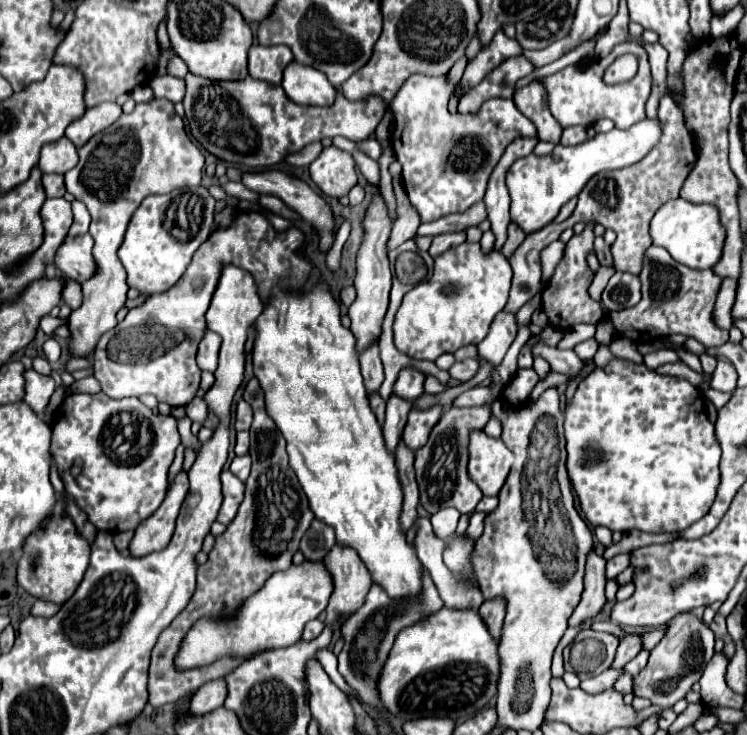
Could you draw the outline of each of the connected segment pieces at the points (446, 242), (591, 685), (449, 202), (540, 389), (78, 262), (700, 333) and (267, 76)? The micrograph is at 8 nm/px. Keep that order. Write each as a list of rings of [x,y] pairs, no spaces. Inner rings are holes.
[[[465,230],[435,236],[435,238],[433,238],[433,244],[431,244],[431,248],[429,248],[429,254],[431,254],[431,256],[439,256],[439,254],[443,254],[445,250],[449,250],[449,248],[453,248],[453,246],[463,244],[463,242],[465,242],[465,238],[467,238],[467,236],[465,236]]]
[[[611,668],[611,670],[607,670],[607,672],[603,672],[603,674],[595,676],[595,678],[583,680],[583,682],[581,682],[581,690],[589,692],[589,694],[599,694],[599,692],[603,692],[603,690],[613,688],[615,680],[617,680],[621,674],[623,674],[623,670],[613,670],[613,668]]]
[[[411,74],[405,80],[403,88],[399,88],[399,92],[395,94],[395,100],[391,100],[389,104],[389,110],[395,116],[395,130],[391,132],[391,144],[395,148],[397,160],[403,166],[403,184],[409,194],[409,200],[419,210],[423,222],[433,222],[441,216],[455,212],[465,212],[473,204],[481,202],[487,190],[489,176],[497,166],[499,158],[503,156],[505,148],[519,136],[537,136],[535,126],[515,108],[513,100],[491,98],[475,114],[461,114],[461,112],[451,114],[447,110],[447,102],[457,88],[459,82],[451,84],[447,76]]]
[[[549,372],[549,376],[545,378],[545,380],[541,380],[535,388],[533,388],[533,392],[531,392],[531,396],[529,396],[529,402],[535,402],[547,388],[551,388],[551,386],[557,386],[557,384],[563,384],[567,382],[567,377],[563,374],[557,374],[557,372]]]
[[[91,234],[65,236],[63,244],[55,252],[53,264],[61,274],[67,274],[69,278],[83,282],[91,278],[91,274],[95,272],[95,260],[91,250],[93,250]]]
[[[651,246],[643,254],[643,268],[639,278],[643,284],[641,302],[621,312],[609,312],[615,330],[623,338],[633,342],[655,342],[671,334],[685,334],[699,340],[707,348],[727,344],[729,332],[721,330],[713,320],[715,292],[719,292],[719,282],[723,282],[721,276],[715,276],[711,270],[685,268],[683,264],[675,262],[663,248]]]
[[[261,46],[249,48],[249,76],[257,80],[267,80],[271,84],[281,84],[283,68],[293,60],[291,48],[287,46]]]

